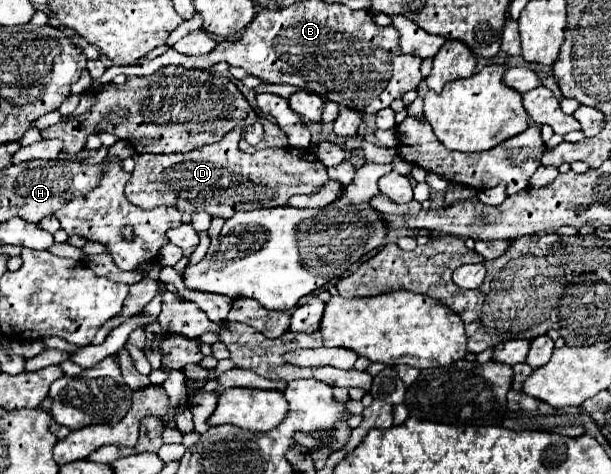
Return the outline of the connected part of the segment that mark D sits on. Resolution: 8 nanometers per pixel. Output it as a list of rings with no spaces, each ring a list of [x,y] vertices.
[[[231,130],[217,144],[187,154],[135,154],[135,170],[125,186],[125,196],[139,208],[175,206],[181,212],[207,212],[231,218],[235,212],[285,206],[295,194],[315,194],[329,180],[327,168],[311,150],[265,148],[245,154],[237,148],[241,134]]]

